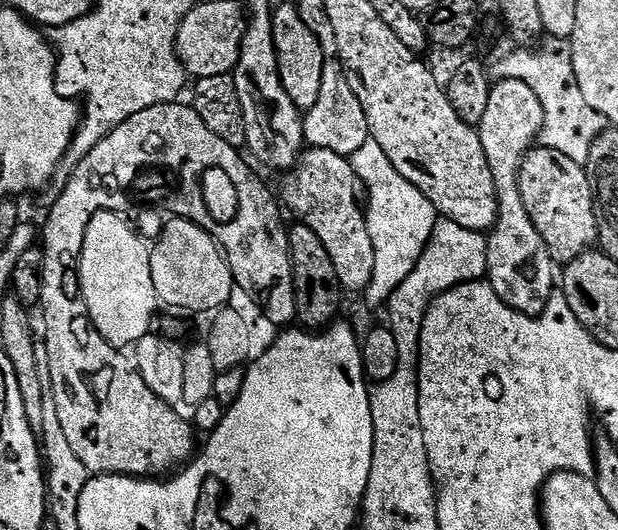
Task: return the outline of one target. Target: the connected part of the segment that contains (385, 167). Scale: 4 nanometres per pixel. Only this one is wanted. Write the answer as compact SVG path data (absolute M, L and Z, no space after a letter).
M369 139L362 143L350 160L366 194L370 243L374 243L374 279L370 279L362 297L372 305L383 306L402 279L414 271L418 259L422 259L422 251L426 251L430 243L438 214L430 199L426 199L426 195L422 195L414 183L407 181L396 170L394 163L390 163L390 159L386 159L386 151L382 151L376 141Z

